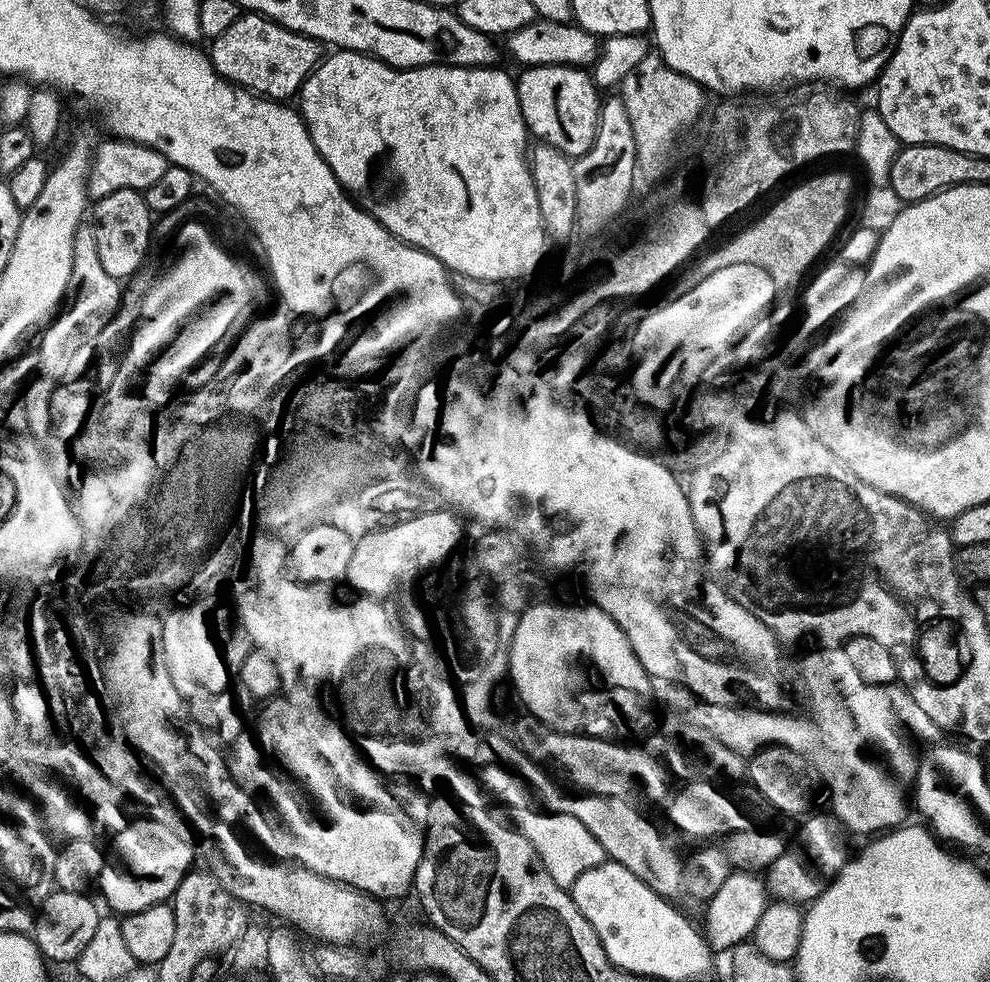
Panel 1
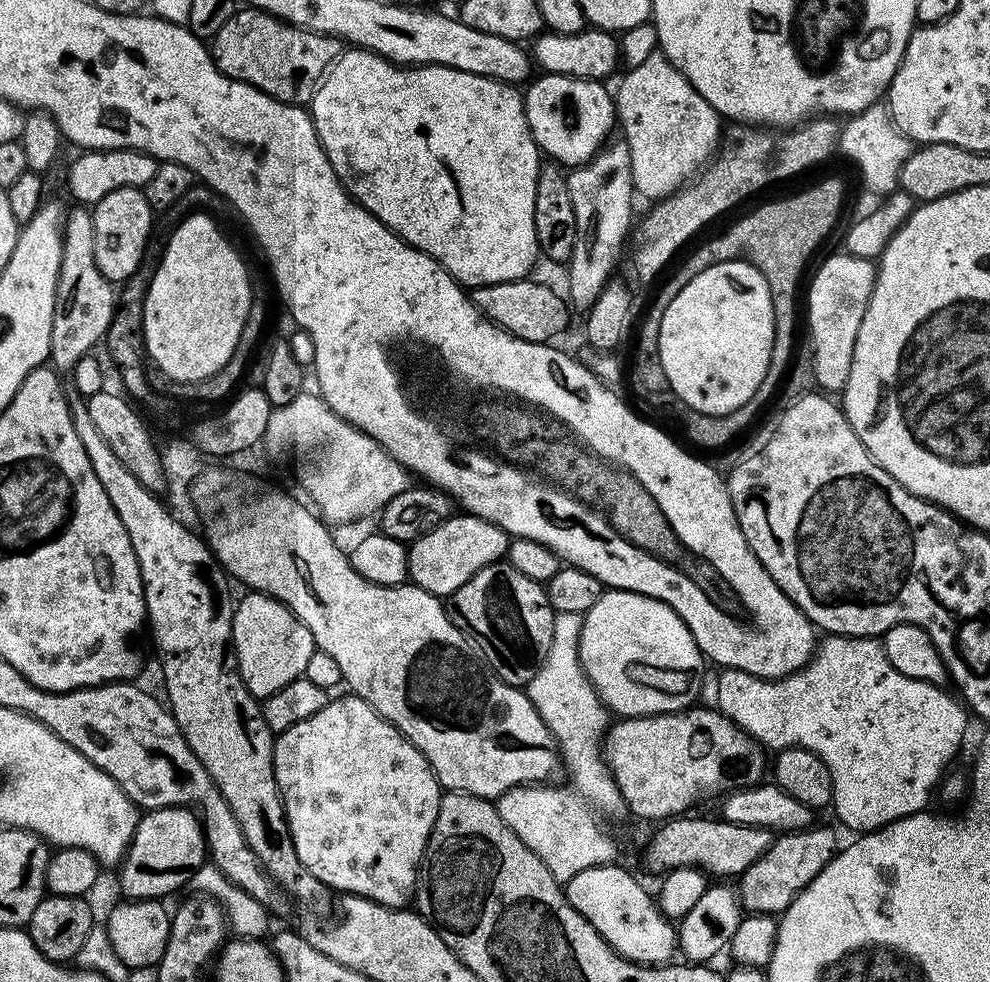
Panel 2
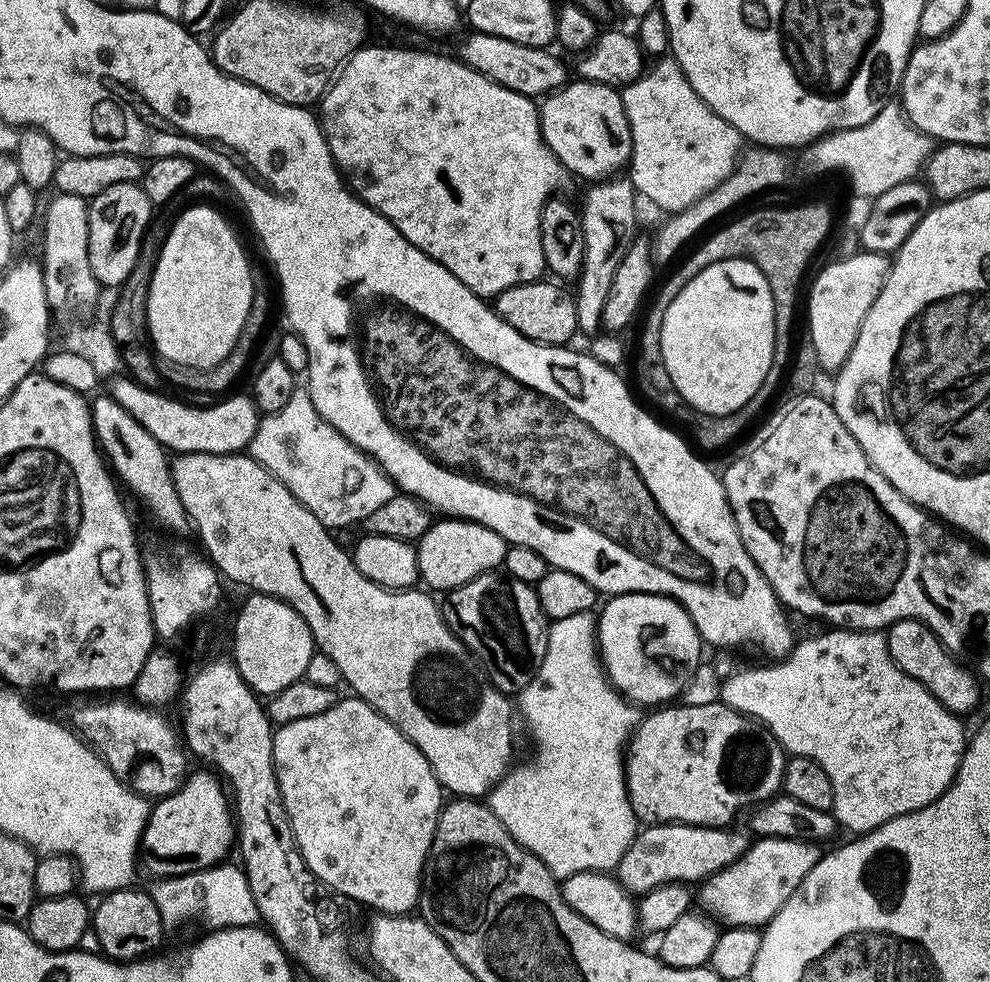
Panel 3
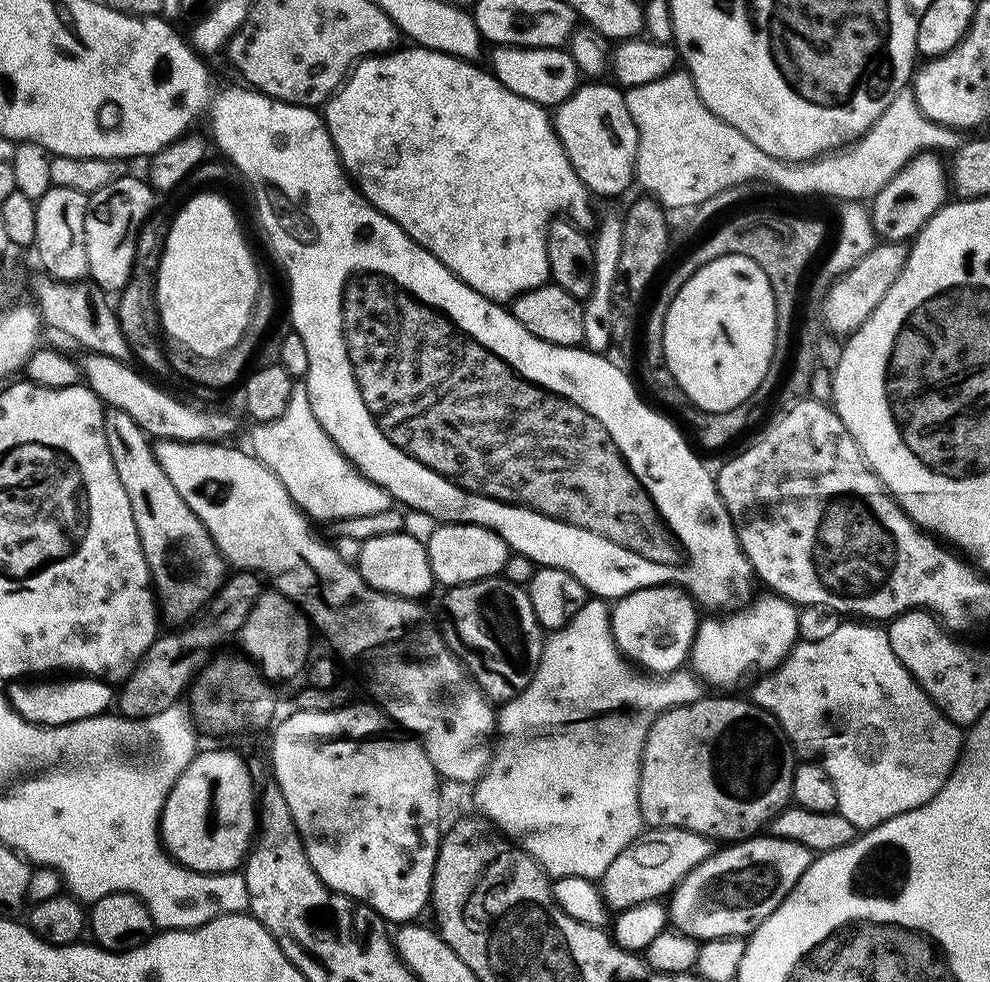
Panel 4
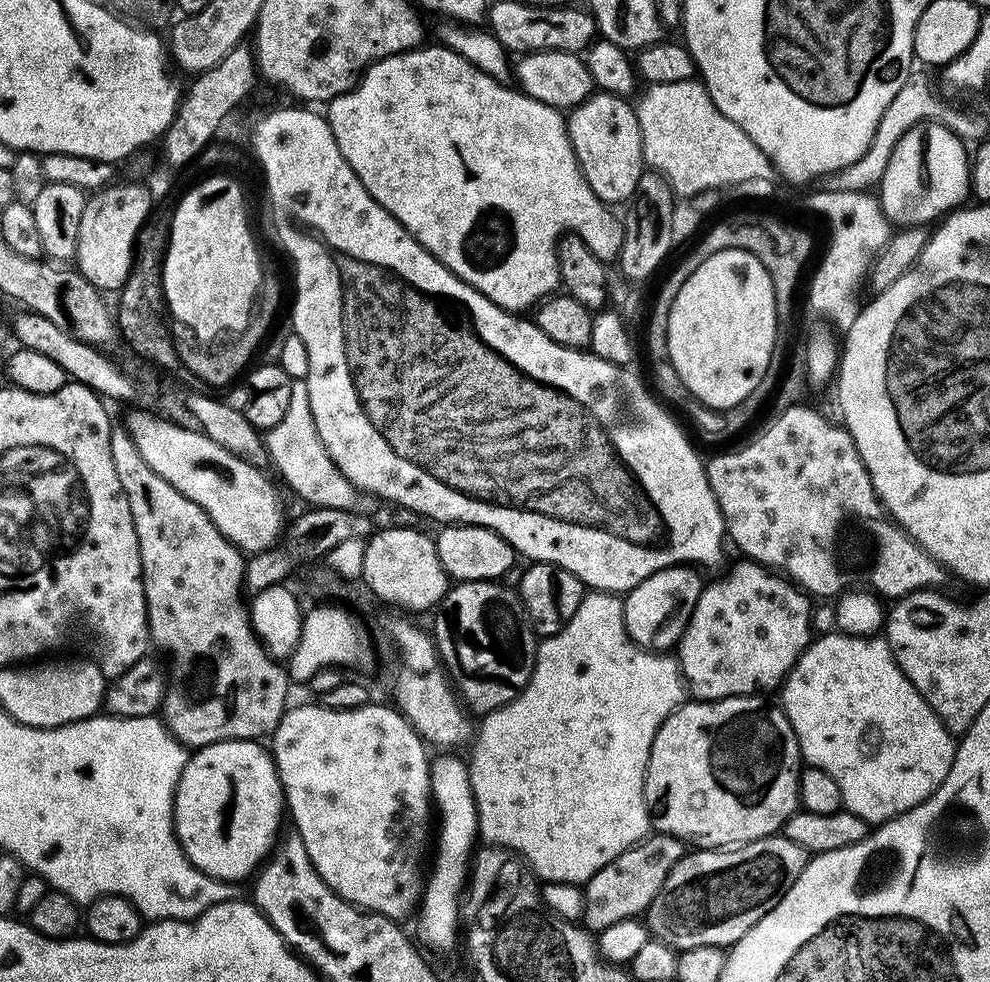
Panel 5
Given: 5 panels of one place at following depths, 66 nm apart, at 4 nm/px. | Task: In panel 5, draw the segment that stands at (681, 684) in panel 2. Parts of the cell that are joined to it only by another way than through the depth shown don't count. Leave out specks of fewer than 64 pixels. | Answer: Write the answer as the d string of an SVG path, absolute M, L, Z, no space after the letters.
M676 564L673 568L658 570L658 574L650 574L650 578L631 588L623 597L624 625L629 638L641 648L661 654L675 649L690 622L690 614L698 602L700 591L705 586L699 574L695 567Z

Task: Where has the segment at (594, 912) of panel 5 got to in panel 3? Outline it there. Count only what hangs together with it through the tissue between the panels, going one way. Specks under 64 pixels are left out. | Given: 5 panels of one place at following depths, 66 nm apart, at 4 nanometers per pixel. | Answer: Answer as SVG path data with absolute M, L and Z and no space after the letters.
M650 824L637 831L632 845L622 854L614 875L621 886L633 894L643 894L663 884L703 882L716 872L730 866L748 849L747 831L735 832L735 827L711 828L693 824Z

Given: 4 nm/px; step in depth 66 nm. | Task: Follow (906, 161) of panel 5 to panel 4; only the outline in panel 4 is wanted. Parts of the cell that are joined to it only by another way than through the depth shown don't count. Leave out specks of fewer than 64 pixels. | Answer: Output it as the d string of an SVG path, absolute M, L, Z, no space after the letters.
M919 152L894 178L876 199L871 201L872 228L881 241L911 241L924 229L926 221L943 208L950 196L950 176L939 155L935 152Z

